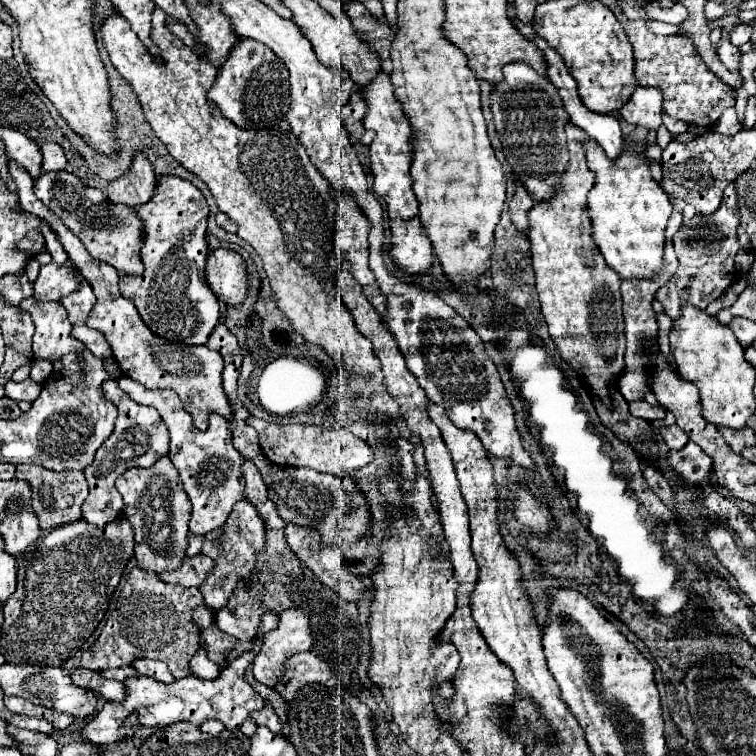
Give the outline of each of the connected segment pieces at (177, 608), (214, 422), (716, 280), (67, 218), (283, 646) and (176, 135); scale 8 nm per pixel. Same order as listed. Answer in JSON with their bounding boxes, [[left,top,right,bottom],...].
[[81,568,203,680],[117,376,245,534],[655,182,741,320],[35,172,145,276],[253,608,313,688],[99,8,401,422]]

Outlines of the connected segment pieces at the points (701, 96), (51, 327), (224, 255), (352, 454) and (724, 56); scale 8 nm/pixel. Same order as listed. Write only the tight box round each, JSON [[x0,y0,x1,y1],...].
[[625,20,735,128],[21,300,85,362],[206,248,249,308],[247,416,373,476],[717,40,741,74]]

